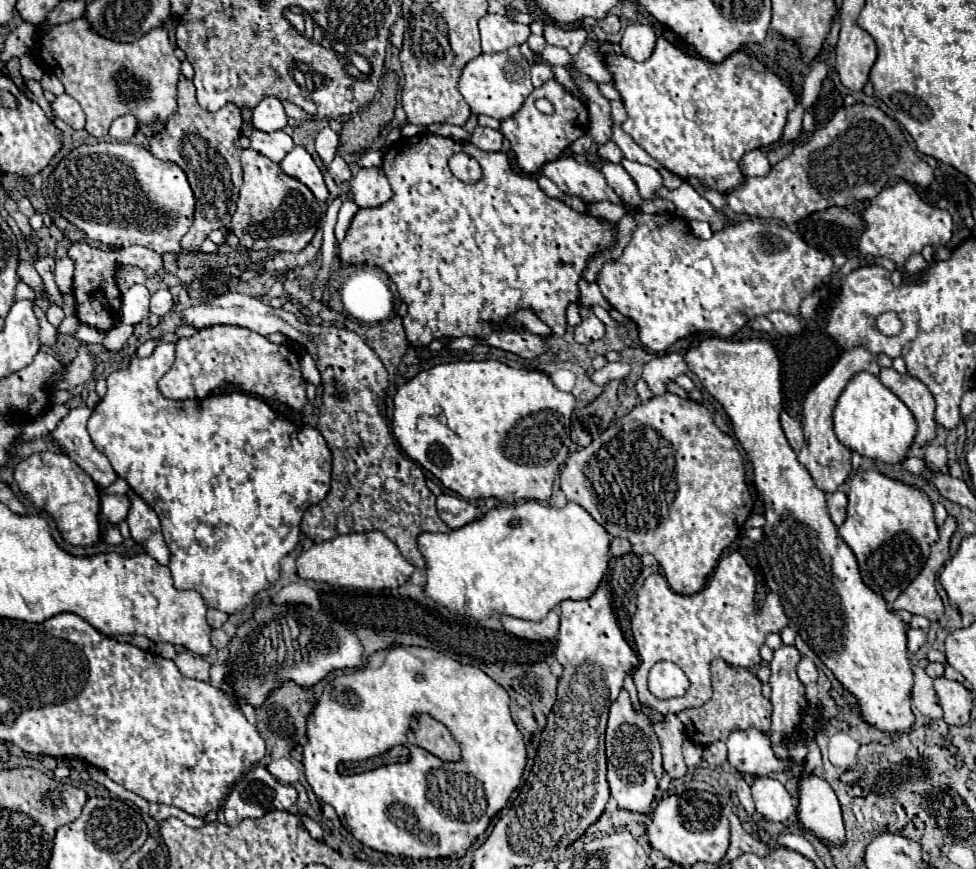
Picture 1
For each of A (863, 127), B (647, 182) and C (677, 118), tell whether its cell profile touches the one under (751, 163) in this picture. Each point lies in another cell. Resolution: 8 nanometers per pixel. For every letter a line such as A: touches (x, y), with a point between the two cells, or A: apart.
A: touches (760, 176)
B: apart
C: touches (741, 158)

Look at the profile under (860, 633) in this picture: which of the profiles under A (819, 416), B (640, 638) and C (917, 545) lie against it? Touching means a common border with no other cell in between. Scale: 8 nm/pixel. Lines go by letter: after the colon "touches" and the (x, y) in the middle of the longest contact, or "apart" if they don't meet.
A: touches (810, 475)
B: touches (780, 603)
C: touches (859, 568)

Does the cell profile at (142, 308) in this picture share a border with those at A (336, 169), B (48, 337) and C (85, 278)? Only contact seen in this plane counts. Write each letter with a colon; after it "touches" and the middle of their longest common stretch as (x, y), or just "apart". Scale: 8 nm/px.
A: apart
B: apart
C: touches (120, 308)

